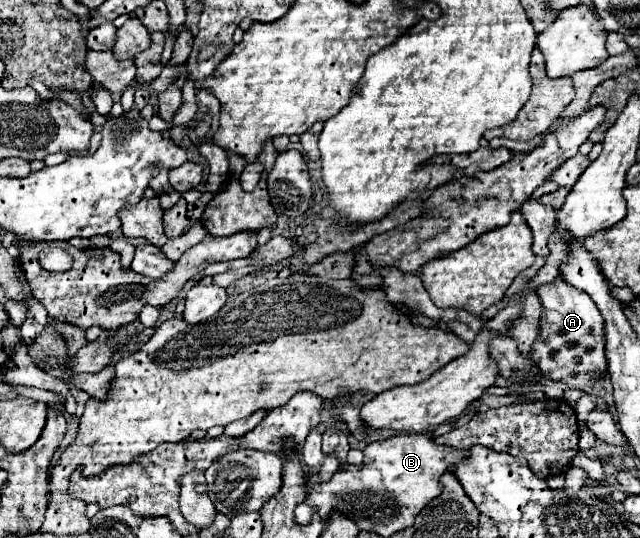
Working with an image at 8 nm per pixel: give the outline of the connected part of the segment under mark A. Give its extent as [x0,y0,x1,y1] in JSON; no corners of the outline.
[531,277,607,391]

